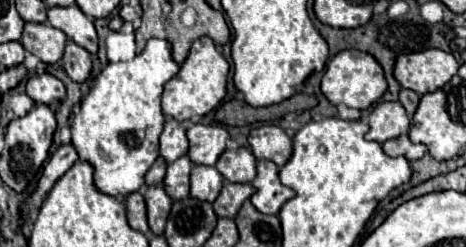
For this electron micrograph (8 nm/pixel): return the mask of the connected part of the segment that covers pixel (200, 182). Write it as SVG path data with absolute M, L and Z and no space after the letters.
M194 165L190 175L190 195L198 197L200 201L214 201L222 189L224 177L218 173L216 167L210 165Z

